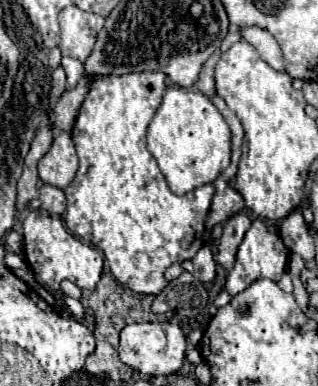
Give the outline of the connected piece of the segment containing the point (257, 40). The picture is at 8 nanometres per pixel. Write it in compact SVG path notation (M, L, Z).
M240 27L240 33L242 33L242 37L244 37L250 45L254 45L254 47L260 51L262 59L264 59L268 65L272 65L272 67L278 69L278 71L284 67L284 65L282 65L280 47L278 47L276 39L274 39L268 31L264 31L264 29L260 29L260 27Z

